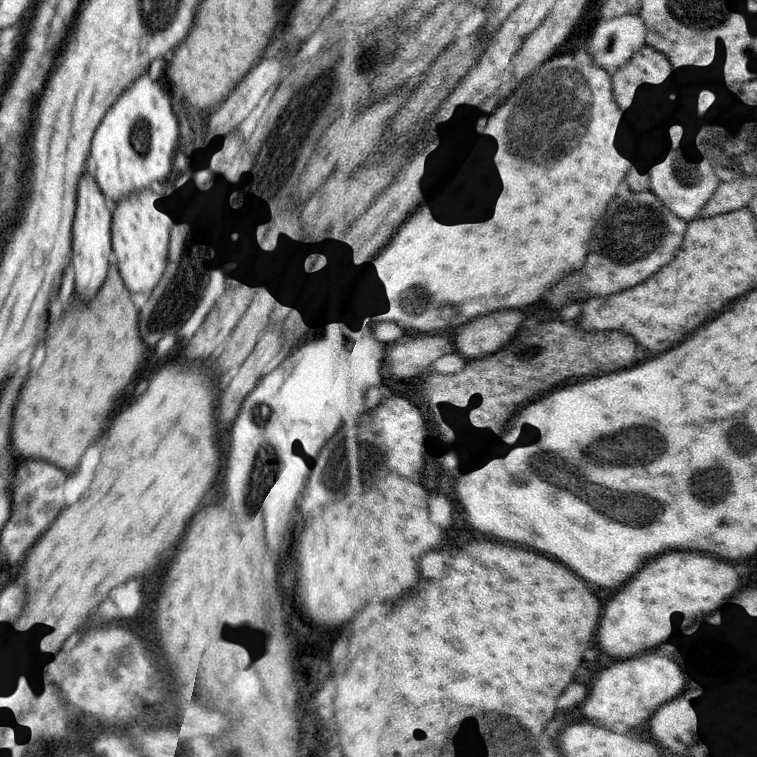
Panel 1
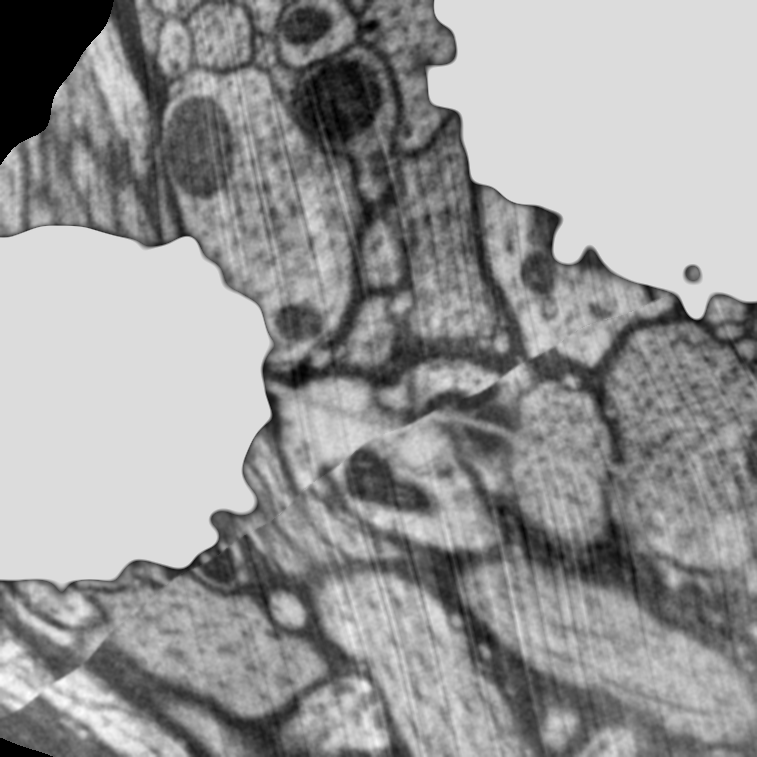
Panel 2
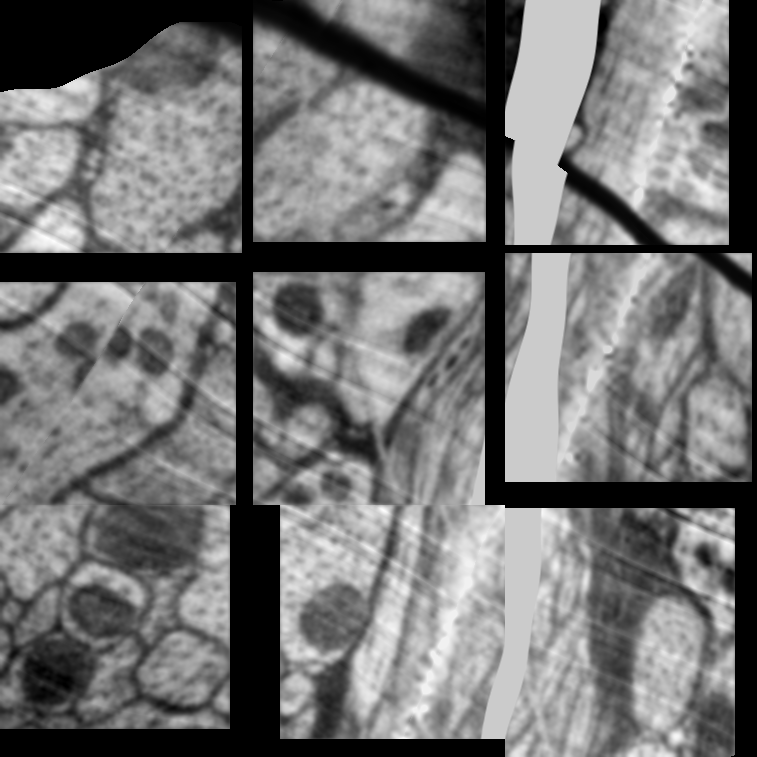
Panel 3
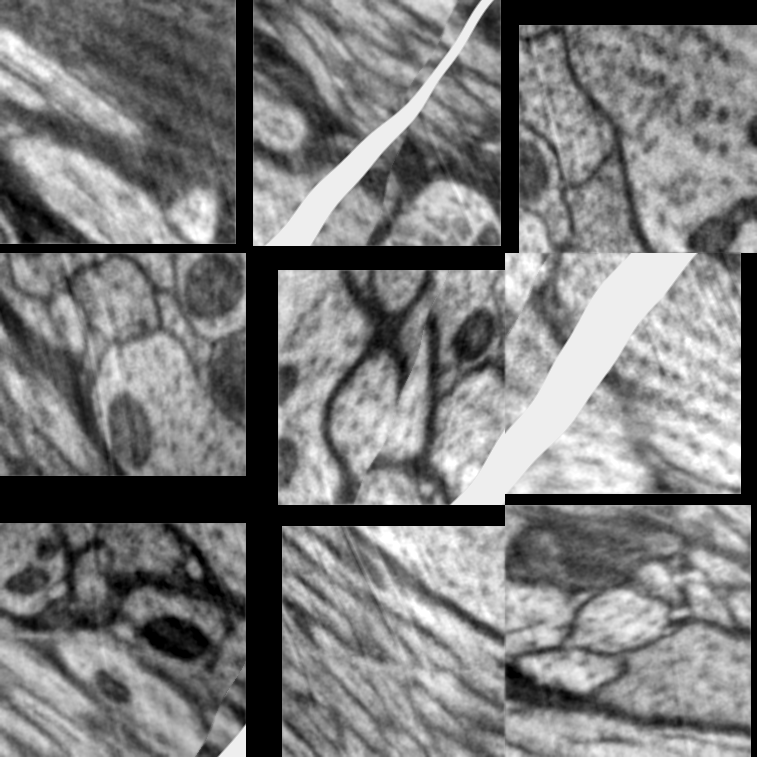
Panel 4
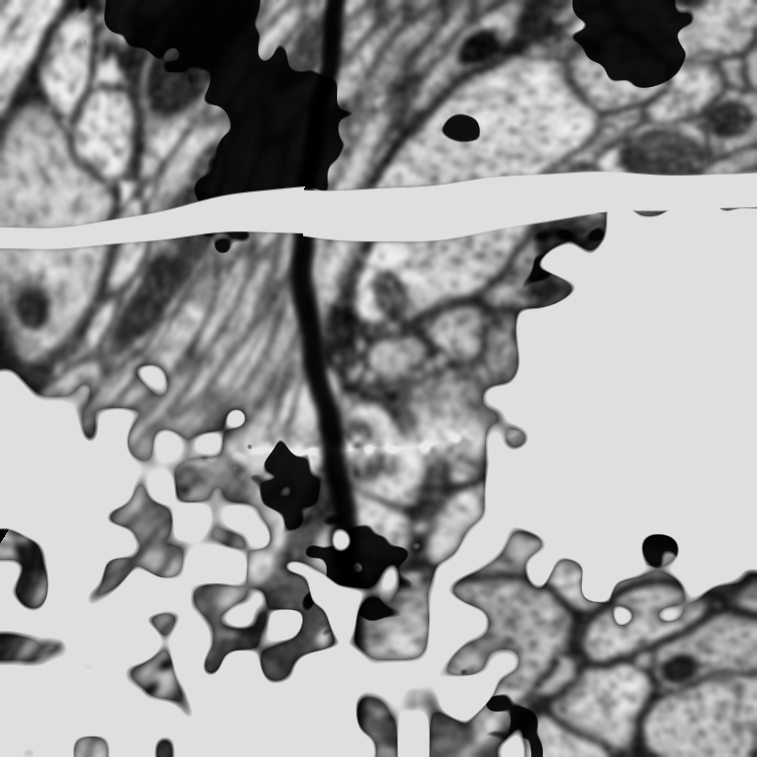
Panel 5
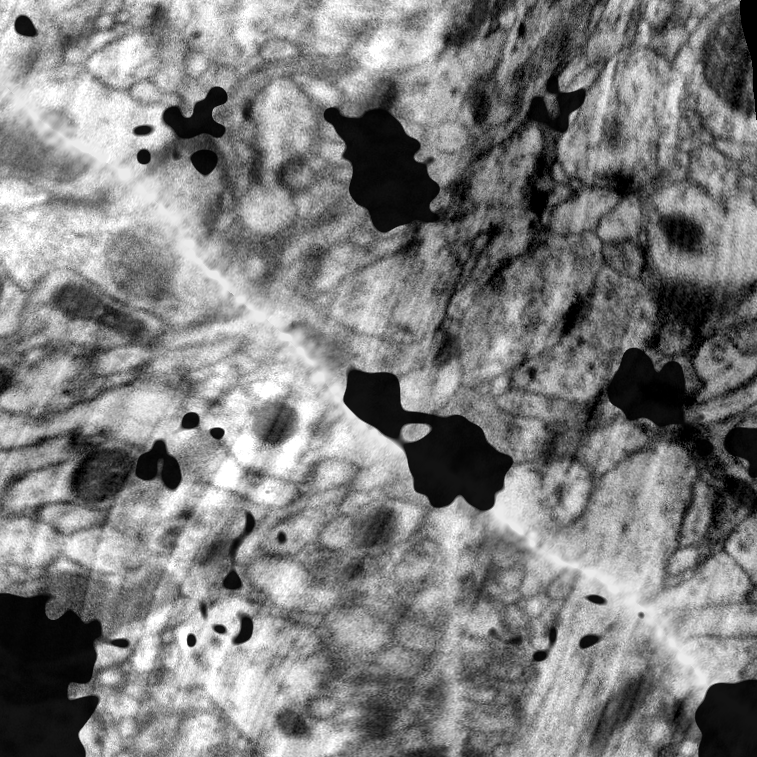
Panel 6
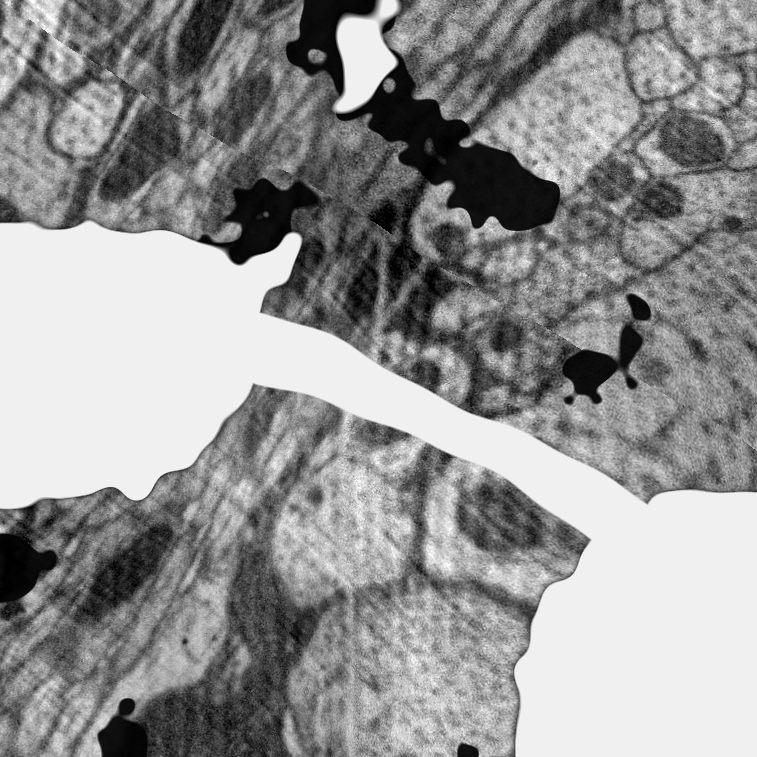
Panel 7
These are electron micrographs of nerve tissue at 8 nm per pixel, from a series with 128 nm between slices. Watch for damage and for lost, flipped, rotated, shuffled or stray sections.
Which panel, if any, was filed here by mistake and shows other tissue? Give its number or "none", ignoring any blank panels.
6

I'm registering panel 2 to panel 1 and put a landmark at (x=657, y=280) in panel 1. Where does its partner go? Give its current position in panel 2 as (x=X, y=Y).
(x=409, y=78)

